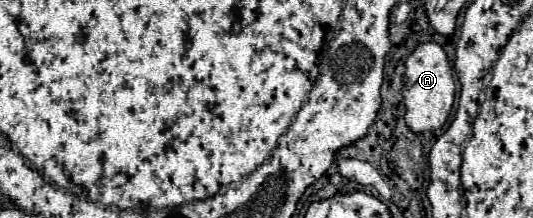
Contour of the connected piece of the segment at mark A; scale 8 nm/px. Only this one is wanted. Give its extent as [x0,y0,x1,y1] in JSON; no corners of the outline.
[403,43,457,133]

